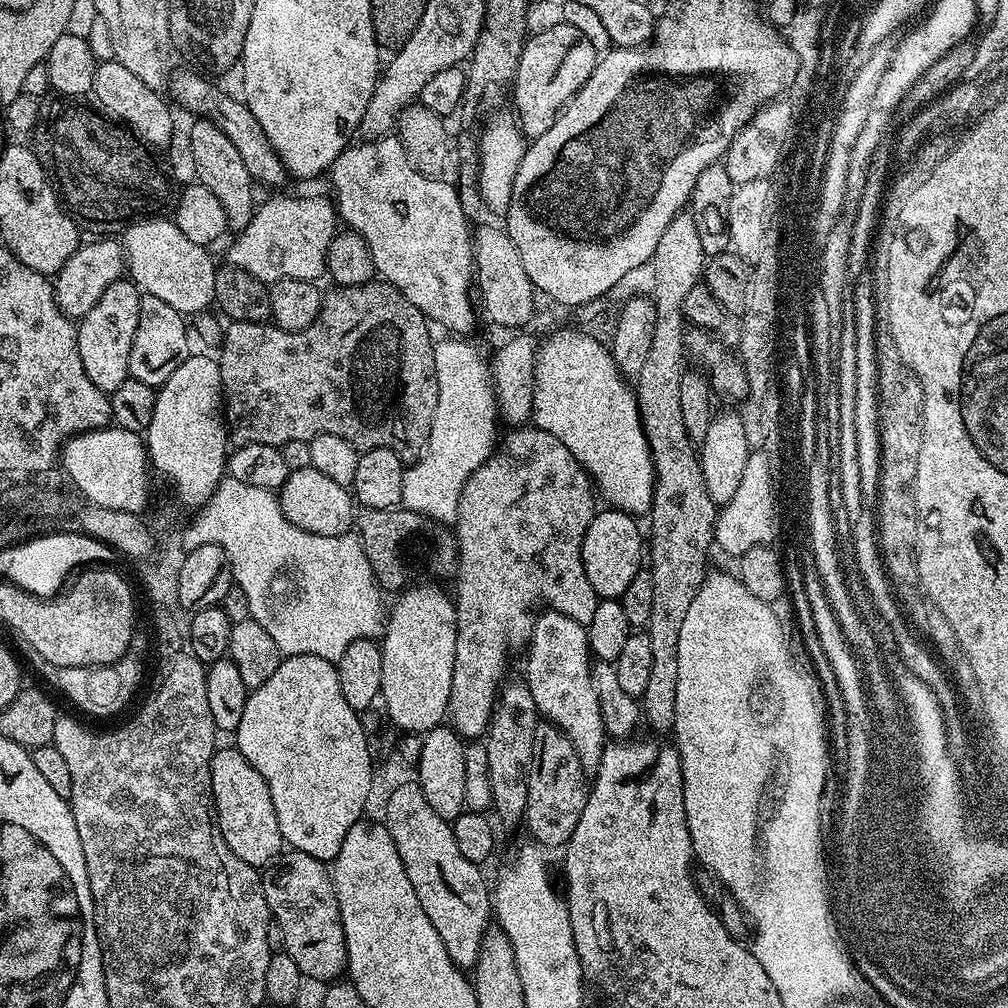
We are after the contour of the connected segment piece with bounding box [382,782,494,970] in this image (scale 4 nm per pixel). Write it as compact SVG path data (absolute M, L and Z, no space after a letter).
M415 782L398 786L390 794L382 823L390 830L390 838L398 846L398 858L406 866L406 878L410 878L410 886L414 886L426 918L434 922L434 930L438 930L450 958L461 970L475 969L480 943L494 916L494 896L489 881L487 884L480 873L481 865L458 851L451 823L434 814L426 794Z

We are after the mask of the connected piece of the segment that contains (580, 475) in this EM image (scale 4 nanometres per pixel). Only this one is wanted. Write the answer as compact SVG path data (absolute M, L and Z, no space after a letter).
M516 426L511 429L512 433L504 441L495 445L494 451L478 470L474 470L465 480L460 497L458 498L458 510L456 511L456 522L454 525L454 535L456 537L456 550L458 559L456 561L456 592L454 591L454 603L456 606L456 653L454 654L454 678L450 686L450 702L448 703L447 719L451 727L455 728L464 738L480 738L487 733L488 723L492 720L492 712L496 709L498 693L505 679L504 671L508 668L508 651L511 648L523 649L532 638L532 621L534 613L537 611L536 604L544 603L553 612L561 612L574 622L585 626L594 618L594 610L598 603L598 597L594 586L590 586L590 578L586 578L586 570L582 566L582 538L590 526L592 517L598 511L596 505L597 497L594 495L594 485L574 454L554 438L546 430L535 426Z

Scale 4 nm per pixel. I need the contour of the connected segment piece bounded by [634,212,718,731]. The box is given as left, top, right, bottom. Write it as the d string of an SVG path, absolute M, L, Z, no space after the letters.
M683 212L671 220L662 234L661 241L655 247L650 261L652 268L652 292L650 299L655 306L654 333L650 340L649 356L642 369L634 378L636 404L639 407L640 420L643 422L650 446L652 462L656 472L656 488L652 495L652 506L648 511L650 534L648 533L648 571L653 583L653 609L650 610L650 622L646 626L650 646L653 652L653 665L649 673L649 683L640 697L640 707L649 724L656 730L668 731L675 725L678 682L678 639L682 621L686 618L701 582L708 573L706 558L713 549L716 535L716 517L718 506L707 493L705 478L699 460L696 445L683 425L682 405L679 402L679 383L686 361L687 337L686 321L682 310L683 299L703 277L706 257L702 250L691 213Z

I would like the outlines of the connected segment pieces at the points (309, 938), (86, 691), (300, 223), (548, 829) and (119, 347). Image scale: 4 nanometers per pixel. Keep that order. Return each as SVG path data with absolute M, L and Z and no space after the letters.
M284 850L263 869L262 879L264 897L268 903L271 919L276 921L285 939L283 951L287 952L290 958L294 958L294 962L298 966L298 970L302 970L302 974L310 974L310 978L318 978L325 982L339 981L345 975L348 967L348 951L336 897L336 887L332 885L332 873L329 865L305 852Z
M140 634L133 635L126 654L109 664L66 666L55 669L54 675L57 690L86 715L116 716L131 702L132 695L140 688L140 679L144 676L144 640Z
M272 194L272 197L265 202L264 205L257 207L252 213L250 222L244 227L239 229L235 233L236 241L228 248L228 257L226 257L227 263L236 264L242 270L246 270L246 274L250 274L254 278L258 278L263 284L274 285L279 280L310 280L313 282L319 281L319 276L323 277L326 272L326 254L330 250L330 242L336 237L338 231L338 213L335 203L331 199L328 200L324 196L276 196L280 194Z
M537 723L528 767L528 801L522 817L523 823L528 823L529 834L533 836L529 837L537 845L545 849L559 849L568 843L570 834L574 834L574 826L578 826L578 818L582 818L588 797L590 784L587 779L584 781L584 776L586 769L567 734L554 724Z
M121 278L108 285L98 302L78 320L76 337L82 370L86 370L86 378L90 378L98 390L110 394L130 379L130 346L134 346L134 330L138 330L141 295L131 279Z

